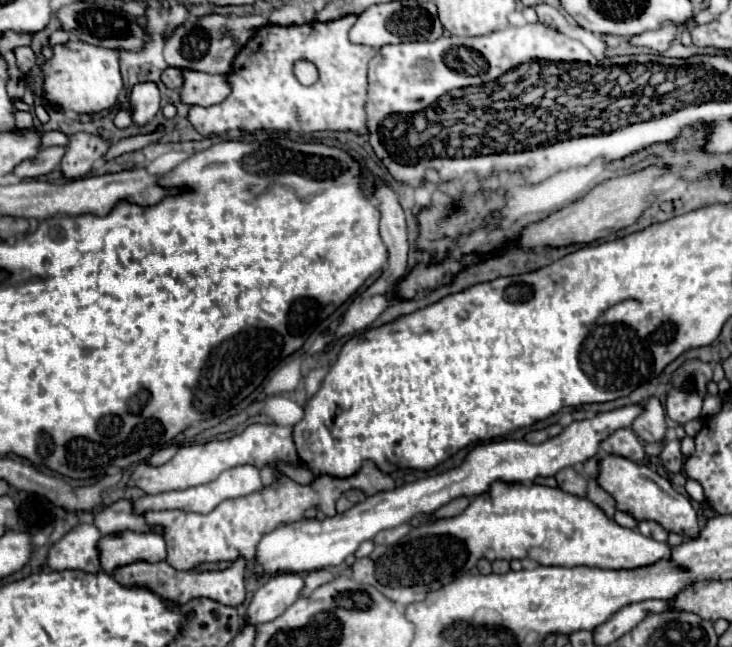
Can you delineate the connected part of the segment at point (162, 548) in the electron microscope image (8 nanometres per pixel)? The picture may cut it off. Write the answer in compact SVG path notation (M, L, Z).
M121 532L101 538L101 566L105 572L113 572L117 564L129 564L129 560L153 560L167 558L167 546L161 534L149 532Z

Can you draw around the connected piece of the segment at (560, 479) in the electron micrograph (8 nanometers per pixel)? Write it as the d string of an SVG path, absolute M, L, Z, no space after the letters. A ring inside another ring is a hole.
M563 468L561 472L555 474L555 480L563 492L575 494L575 496L585 496L587 490L587 478L579 468Z

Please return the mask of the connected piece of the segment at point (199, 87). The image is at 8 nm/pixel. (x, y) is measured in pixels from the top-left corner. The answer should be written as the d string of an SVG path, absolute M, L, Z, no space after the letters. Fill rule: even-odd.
M183 68L185 84L181 88L181 100L191 106L221 104L231 94L229 74L205 74Z

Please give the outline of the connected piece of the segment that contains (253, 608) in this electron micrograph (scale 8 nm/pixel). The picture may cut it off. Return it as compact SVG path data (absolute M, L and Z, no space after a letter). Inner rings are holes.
M279 572L271 576L253 596L247 618L251 624L263 624L275 620L289 608L303 592L305 580L297 572Z

